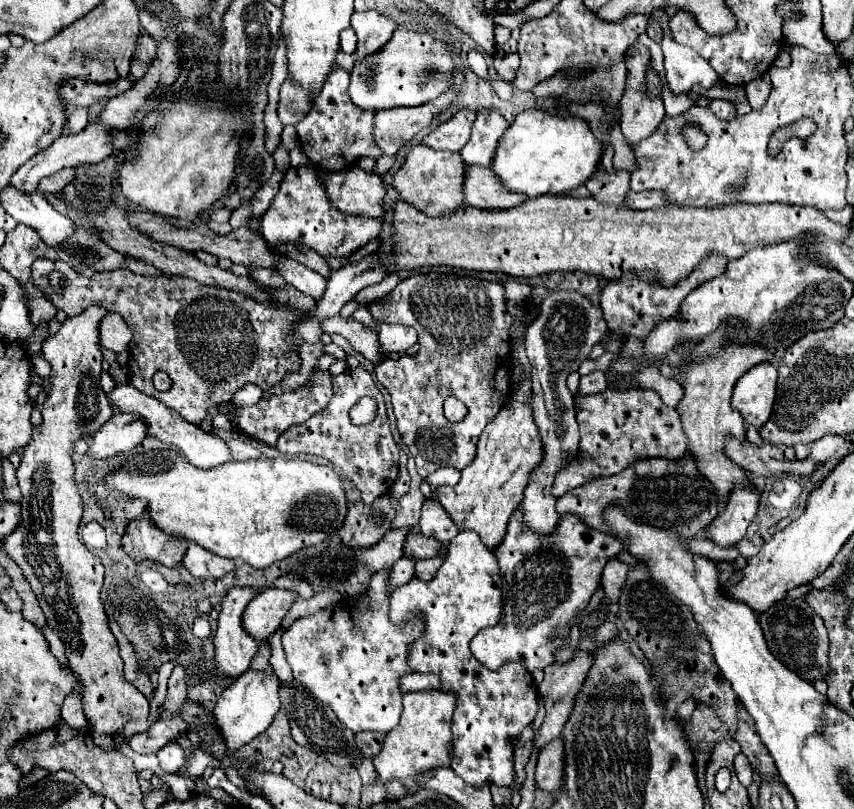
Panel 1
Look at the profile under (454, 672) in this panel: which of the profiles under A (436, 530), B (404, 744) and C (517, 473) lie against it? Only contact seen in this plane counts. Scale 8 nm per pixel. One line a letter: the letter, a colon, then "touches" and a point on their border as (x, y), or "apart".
A: touches (455, 535)
B: touches (451, 722)
C: touches (479, 536)

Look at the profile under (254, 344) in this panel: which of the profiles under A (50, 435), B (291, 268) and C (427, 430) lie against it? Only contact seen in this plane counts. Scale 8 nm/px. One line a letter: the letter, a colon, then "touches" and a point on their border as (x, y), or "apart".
A: touches (88, 308)
B: touches (302, 292)
C: apart

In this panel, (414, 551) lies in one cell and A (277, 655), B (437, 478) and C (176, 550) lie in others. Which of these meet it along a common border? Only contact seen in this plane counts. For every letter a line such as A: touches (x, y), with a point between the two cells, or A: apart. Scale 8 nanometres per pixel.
A: apart
B: apart
C: apart

